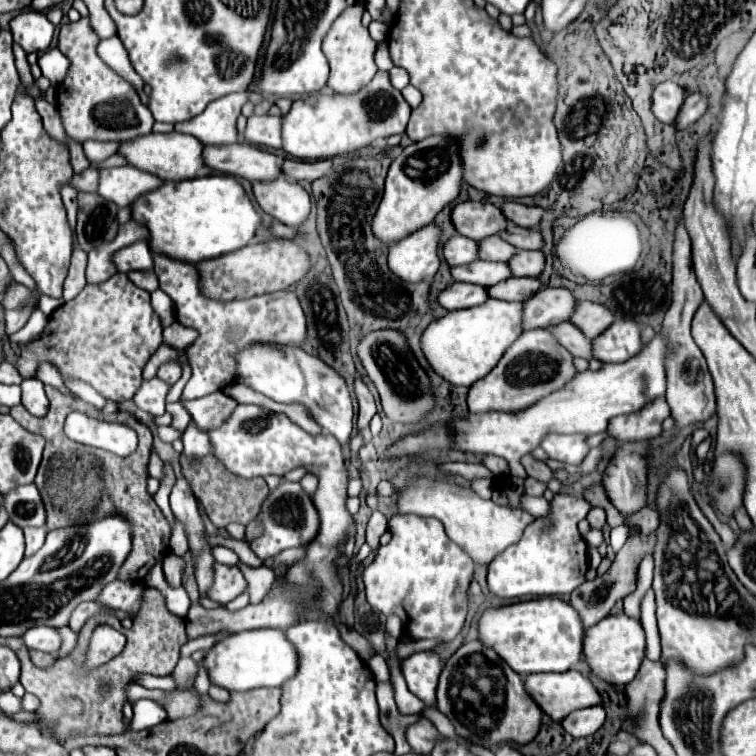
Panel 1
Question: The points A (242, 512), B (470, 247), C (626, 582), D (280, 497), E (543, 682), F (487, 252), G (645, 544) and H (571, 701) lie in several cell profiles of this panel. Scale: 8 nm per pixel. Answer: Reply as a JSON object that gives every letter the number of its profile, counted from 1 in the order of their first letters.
{"A":1,"B":2,"C":3,"D":4,"E":5,"F":6,"G":3,"H":5}

